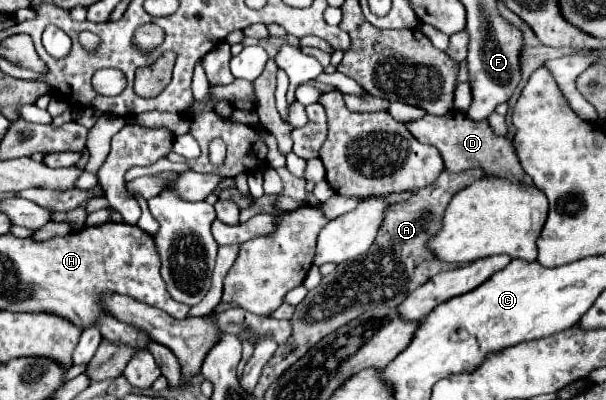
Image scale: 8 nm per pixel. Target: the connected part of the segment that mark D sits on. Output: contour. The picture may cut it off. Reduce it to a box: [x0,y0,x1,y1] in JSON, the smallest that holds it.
[406,110,532,184]

